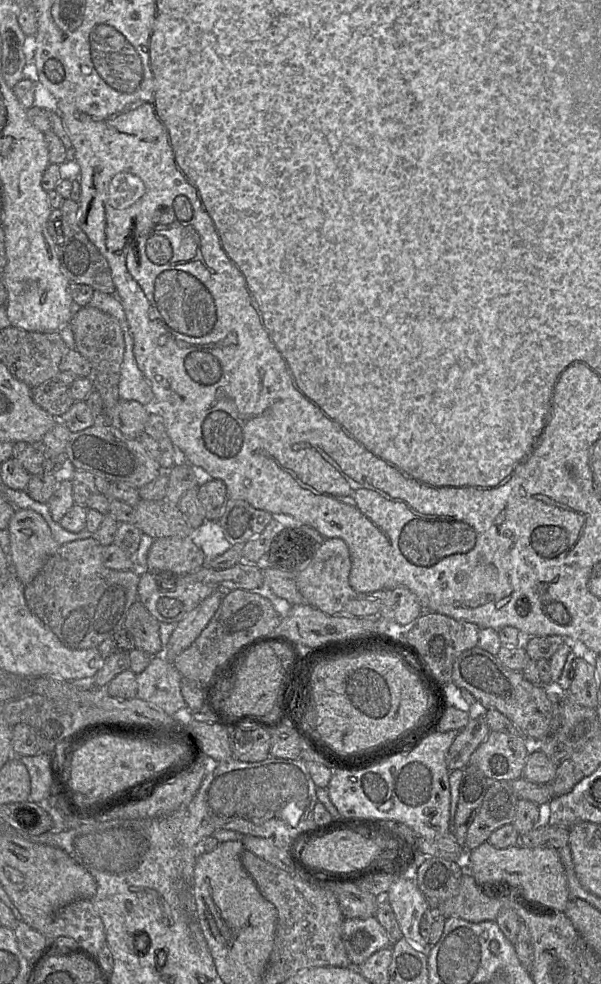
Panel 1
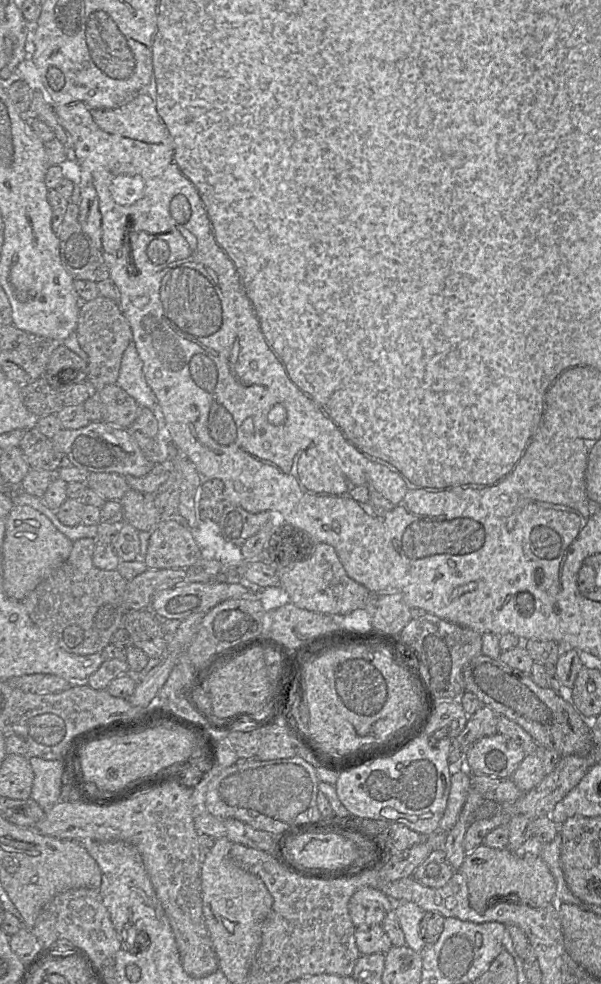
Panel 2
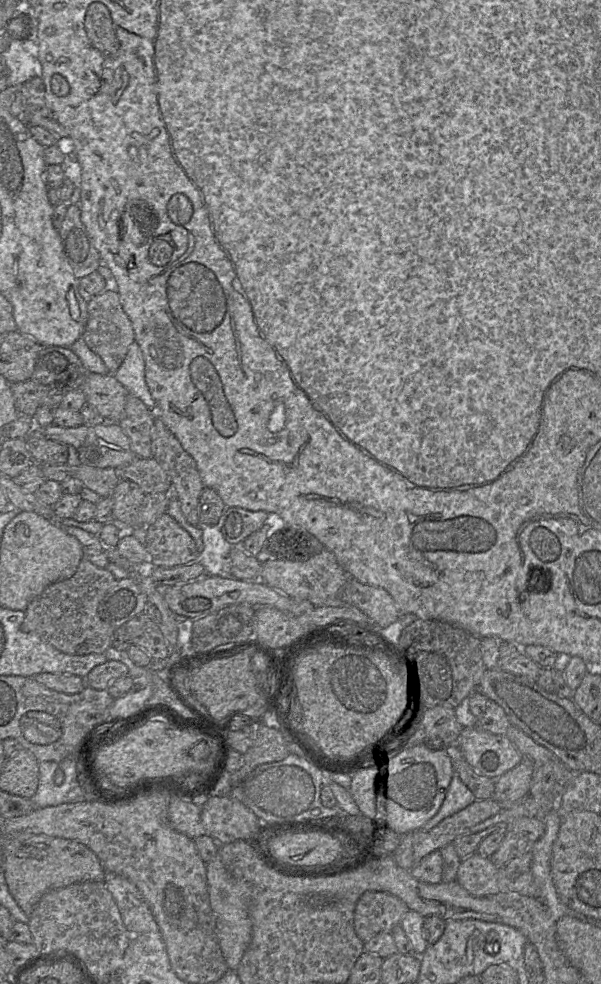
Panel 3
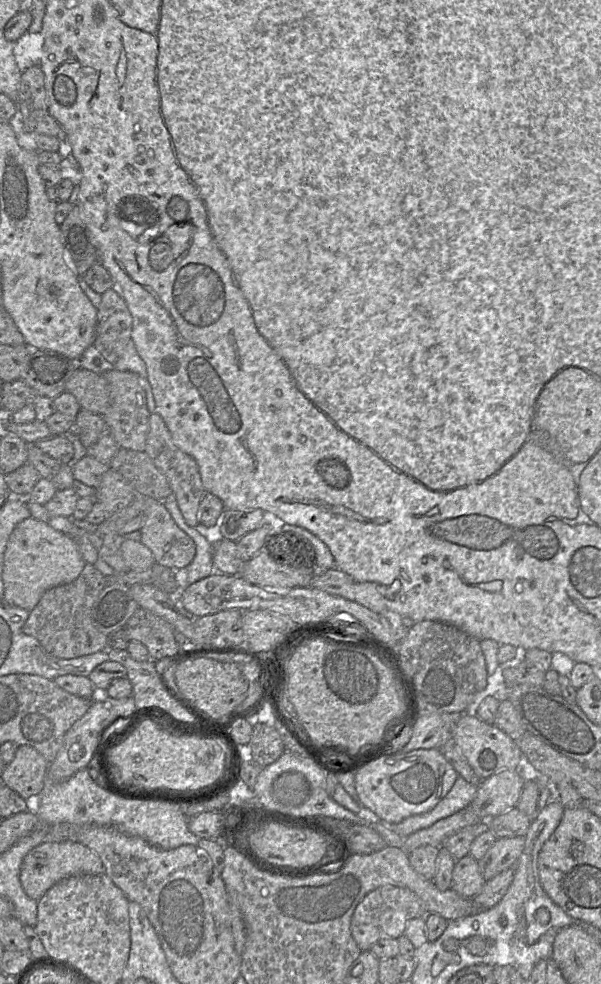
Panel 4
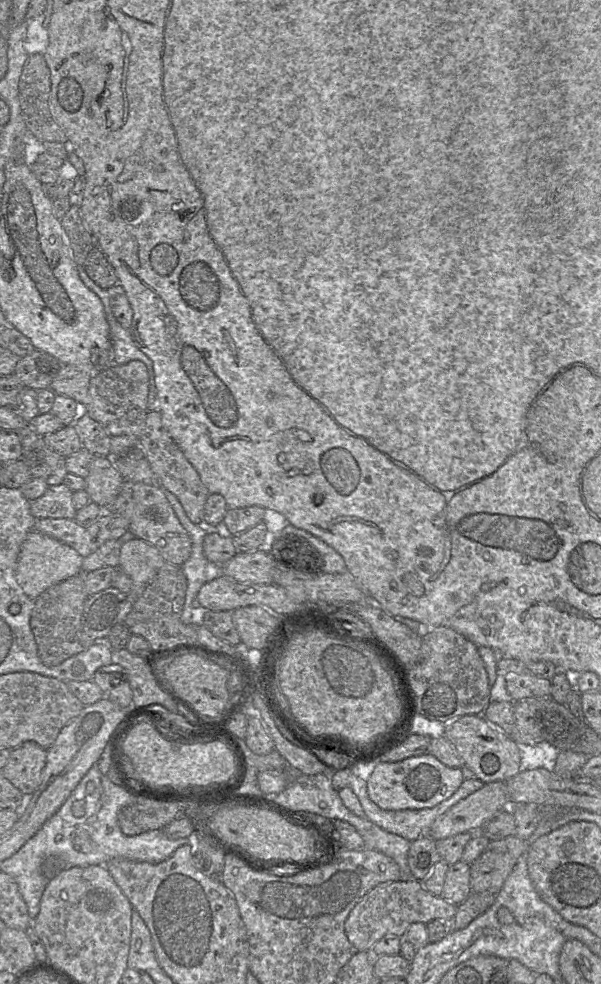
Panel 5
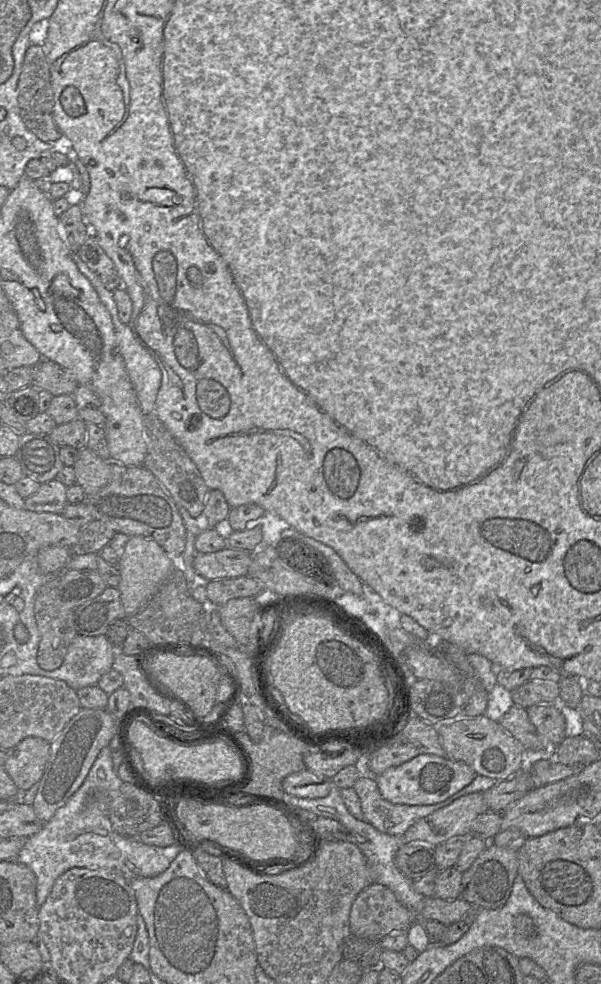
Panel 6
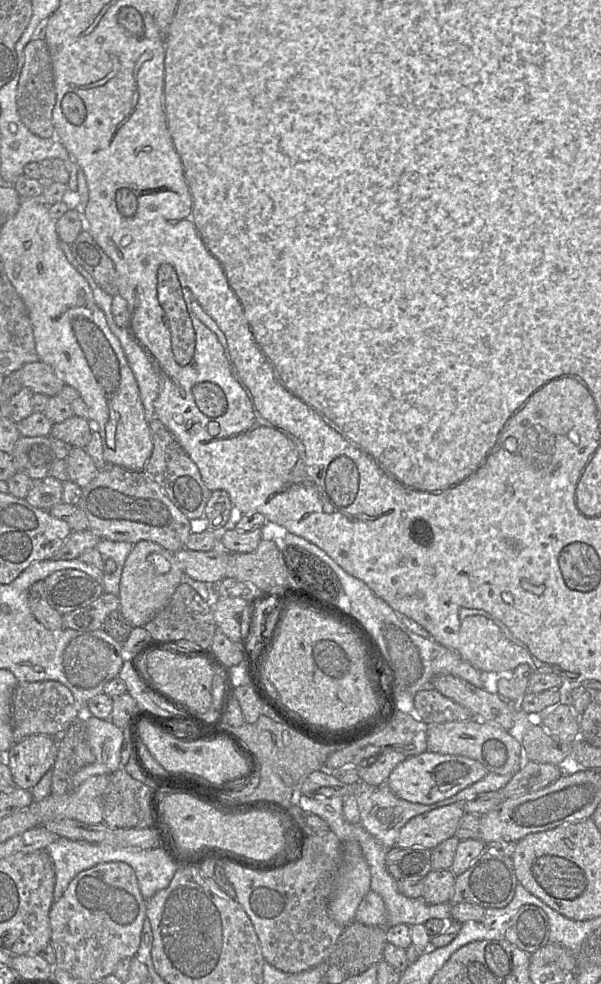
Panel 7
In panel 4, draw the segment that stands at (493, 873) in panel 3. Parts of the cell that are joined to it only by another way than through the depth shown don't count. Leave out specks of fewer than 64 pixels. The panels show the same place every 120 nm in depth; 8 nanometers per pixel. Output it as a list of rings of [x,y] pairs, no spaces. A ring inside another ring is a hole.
[[[468,854],[456,861],[452,873],[451,889],[460,896],[472,899],[481,891],[485,882],[478,861],[472,856]]]

